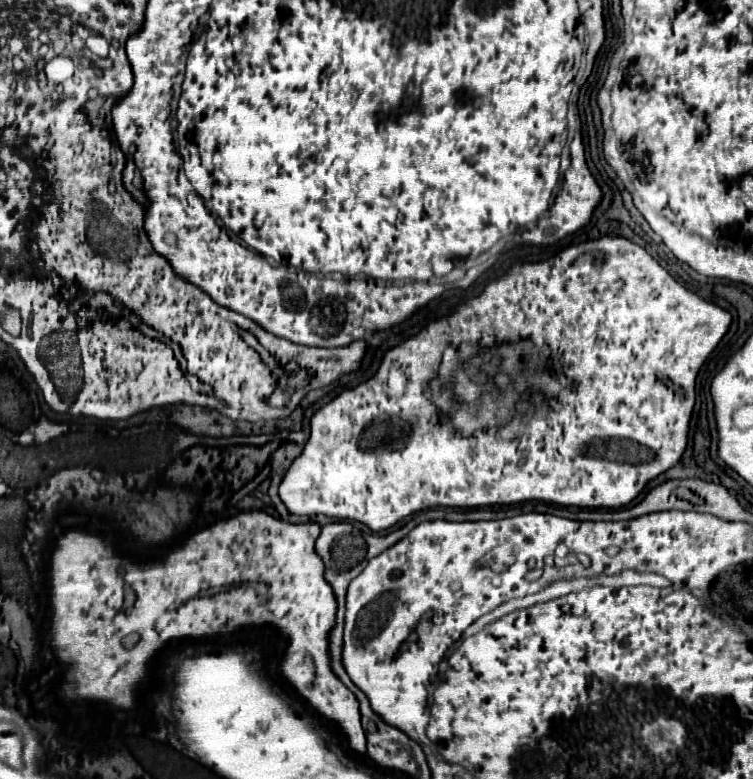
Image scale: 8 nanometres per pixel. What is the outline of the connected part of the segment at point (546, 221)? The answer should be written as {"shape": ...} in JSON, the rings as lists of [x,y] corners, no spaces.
{"shape":[[[580,132],[574,135],[569,147],[571,168],[565,172],[565,182],[563,182],[563,186],[559,190],[559,196],[555,198],[555,204],[551,206],[549,214],[545,218],[541,218],[533,228],[529,228],[527,234],[521,234],[521,242],[523,244],[531,244],[531,246],[551,246],[551,244],[557,244],[567,234],[573,234],[573,232],[585,228],[591,222],[593,210],[603,200],[603,192],[601,192],[597,180],[593,178],[593,174],[591,174],[591,170],[587,166],[585,148]]]}

